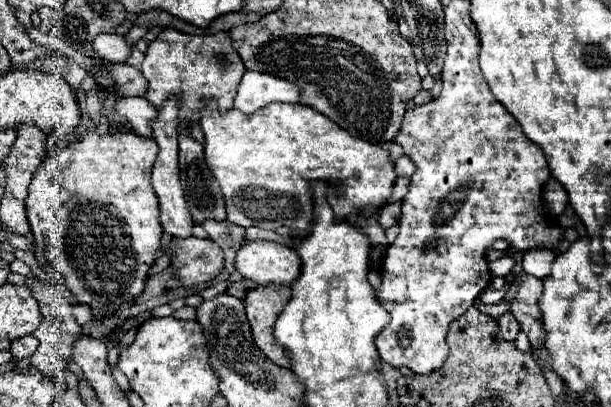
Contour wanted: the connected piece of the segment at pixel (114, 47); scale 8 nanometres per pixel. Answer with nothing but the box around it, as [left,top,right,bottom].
[94,34,130,62]

